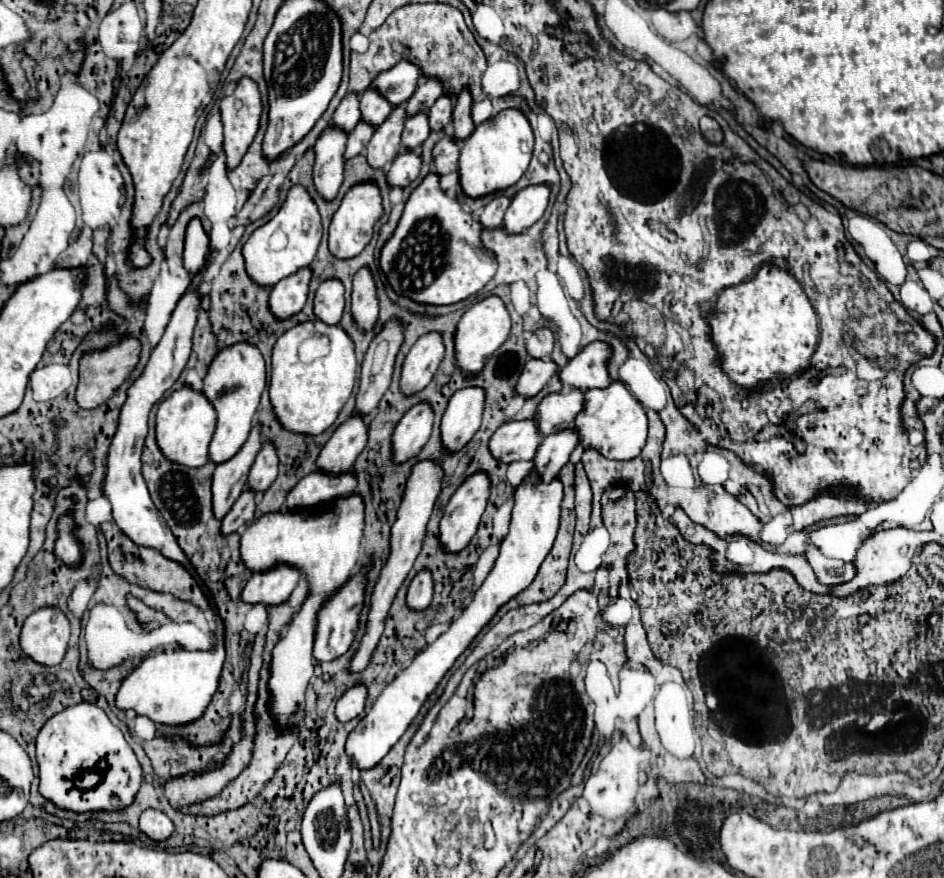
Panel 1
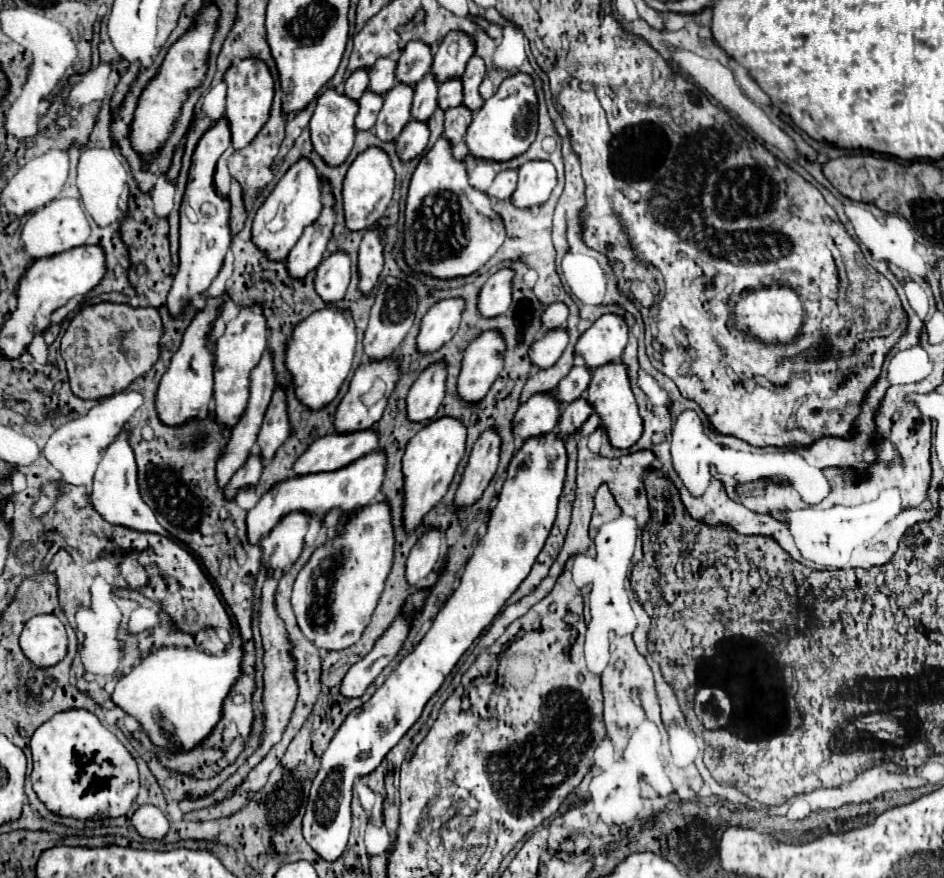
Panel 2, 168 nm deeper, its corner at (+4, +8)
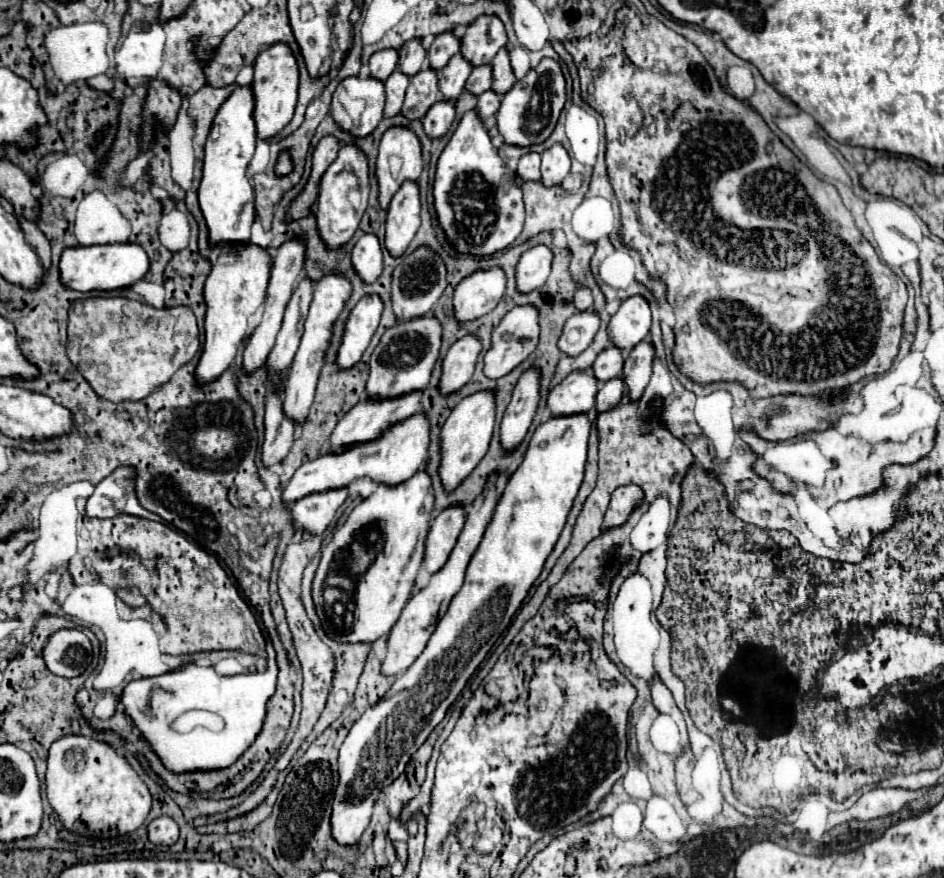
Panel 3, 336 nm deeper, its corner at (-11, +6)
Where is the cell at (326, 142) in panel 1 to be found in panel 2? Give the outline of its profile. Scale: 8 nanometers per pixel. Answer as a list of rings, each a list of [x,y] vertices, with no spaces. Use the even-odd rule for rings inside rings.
[[[326,89],[316,103],[316,111],[310,119],[310,131],[312,131],[312,143],[314,149],[322,155],[322,159],[328,165],[340,165],[346,161],[352,145],[354,145],[354,135],[356,135],[356,127],[354,127],[354,117],[358,113],[358,101],[346,97],[344,93],[336,91],[336,89]]]

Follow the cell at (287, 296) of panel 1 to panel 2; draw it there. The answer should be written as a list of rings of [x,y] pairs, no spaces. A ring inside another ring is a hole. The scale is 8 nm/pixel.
[[[320,183],[320,201],[322,201],[322,211],[316,221],[312,221],[298,243],[290,249],[288,253],[288,271],[292,277],[304,277],[308,271],[316,269],[318,263],[322,261],[322,255],[326,251],[328,241],[332,239],[332,229],[336,223],[336,197],[330,187],[330,183]]]

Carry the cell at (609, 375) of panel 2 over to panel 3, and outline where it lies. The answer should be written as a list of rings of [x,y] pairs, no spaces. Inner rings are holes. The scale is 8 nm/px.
[[[641,341],[625,355],[625,365],[621,371],[621,379],[627,387],[629,401],[639,401],[645,393],[651,379],[651,363],[653,363],[653,345]]]

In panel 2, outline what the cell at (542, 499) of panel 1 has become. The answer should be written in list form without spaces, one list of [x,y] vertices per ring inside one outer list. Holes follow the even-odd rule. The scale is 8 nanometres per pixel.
[[[544,433],[544,435],[538,435],[538,437],[530,437],[524,443],[532,445],[532,453],[528,453],[526,449],[520,449],[512,457],[512,463],[508,467],[508,477],[504,481],[504,487],[502,487],[500,495],[498,495],[496,507],[490,513],[486,535],[476,543],[474,553],[468,559],[468,563],[464,567],[464,573],[460,577],[460,585],[446,599],[446,603],[442,605],[442,609],[434,617],[434,623],[432,623],[430,631],[422,637],[422,641],[414,647],[414,651],[400,661],[398,669],[390,673],[390,677],[384,681],[384,685],[380,689],[376,689],[376,693],[370,697],[370,701],[366,701],[360,709],[354,709],[346,717],[346,721],[340,725],[340,729],[332,737],[328,749],[322,753],[320,771],[314,777],[308,807],[306,807],[306,815],[304,815],[302,823],[304,823],[304,839],[308,841],[308,845],[324,861],[336,861],[346,849],[348,833],[350,833],[350,825],[352,825],[350,803],[352,803],[354,779],[370,775],[382,763],[386,753],[418,721],[418,717],[424,711],[424,705],[440,689],[446,675],[450,675],[450,671],[456,667],[458,659],[466,653],[466,649],[494,621],[496,613],[504,607],[504,603],[510,599],[510,595],[526,579],[526,575],[530,573],[530,569],[532,569],[532,565],[534,565],[534,561],[538,557],[538,553],[544,547],[544,541],[546,541],[546,537],[548,537],[548,533],[550,533],[550,529],[554,525],[554,519],[556,519],[556,507],[558,507],[558,499],[560,499],[562,487],[564,487],[568,455],[566,455],[564,439],[560,439],[556,433]]]

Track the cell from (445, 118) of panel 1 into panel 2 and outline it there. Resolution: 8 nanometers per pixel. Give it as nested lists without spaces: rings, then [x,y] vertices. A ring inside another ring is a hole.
[[[448,79],[444,83],[440,83],[440,91],[438,91],[438,107],[440,109],[450,109],[452,105],[460,105],[464,99],[464,87],[462,87],[462,79]]]

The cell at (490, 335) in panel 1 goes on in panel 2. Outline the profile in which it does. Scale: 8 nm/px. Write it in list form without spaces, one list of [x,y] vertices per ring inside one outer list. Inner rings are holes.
[[[498,269],[482,287],[478,307],[484,317],[500,315],[512,301],[512,277],[514,269]]]

